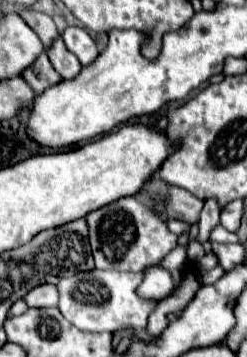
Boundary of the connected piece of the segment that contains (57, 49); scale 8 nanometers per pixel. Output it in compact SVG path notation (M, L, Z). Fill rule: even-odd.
M62 38L54 40L54 44L46 50L46 54L48 54L52 66L62 74L62 78L74 78L82 70L82 66L76 60L76 56L66 50Z

